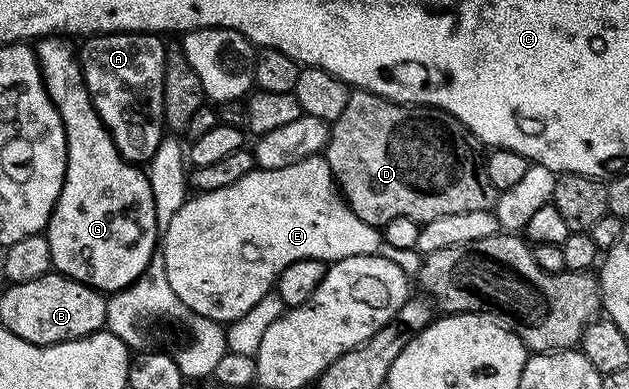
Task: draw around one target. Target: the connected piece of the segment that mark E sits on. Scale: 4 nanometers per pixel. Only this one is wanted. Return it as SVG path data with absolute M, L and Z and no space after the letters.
M321 155L291 163L291 167L254 167L243 179L231 183L231 187L190 196L176 211L167 233L159 241L172 290L192 314L220 323L247 315L263 295L274 292L283 267L291 267L291 263L299 259L332 263L355 255L376 254L382 244L378 226L363 223L363 219L351 211L337 188L331 167Z

